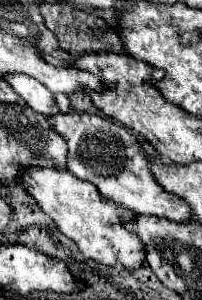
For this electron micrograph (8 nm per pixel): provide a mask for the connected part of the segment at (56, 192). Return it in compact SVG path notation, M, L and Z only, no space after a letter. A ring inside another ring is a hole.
M55 168L25 170L19 176L19 182L37 200L43 212L57 224L57 228L79 246L85 258L91 258L97 264L111 268L119 264L129 272L147 266L145 244L139 240L135 232L129 232L123 226L127 220L133 220L137 214L115 204L113 200L103 198L93 184L75 178L67 170L55 170Z

